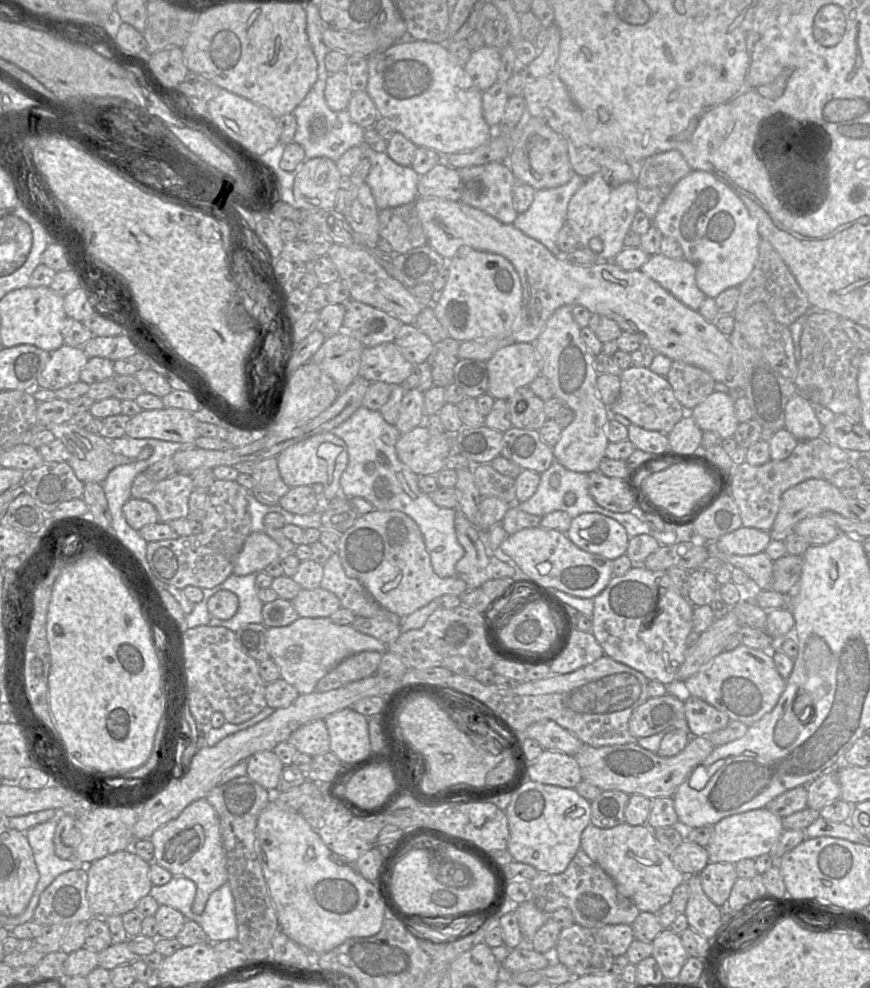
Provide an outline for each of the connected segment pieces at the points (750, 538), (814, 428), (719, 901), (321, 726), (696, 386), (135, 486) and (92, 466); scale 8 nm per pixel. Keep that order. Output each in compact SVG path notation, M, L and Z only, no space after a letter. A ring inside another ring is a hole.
M741 526L708 543L715 543L715 547L722 552L746 556L763 552L771 540L769 531Z
M799 392L794 394L785 407L785 427L798 441L822 436L823 426L817 419L812 403Z
M709 862L699 875L705 894L714 904L723 907L738 878L735 864Z
M315 720L295 730L286 741L297 752L315 757L330 751L330 737L324 720Z
M678 360L672 361L666 378L686 411L710 395L716 382L707 371Z
M145 472L139 473L131 486L131 498L142 499L150 502L156 509L159 521L170 522L172 520L187 518L189 510L189 497L194 490L191 474L177 473L164 480L151 480Z
M64 422L46 428L64 443L70 452L67 463L83 483L101 483L116 466L133 462L133 459L114 451L111 440L75 423Z

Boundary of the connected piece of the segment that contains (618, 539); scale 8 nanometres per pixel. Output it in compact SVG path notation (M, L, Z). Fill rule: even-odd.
M597 512L582 513L571 520L565 533L579 548L614 560L626 553L629 536L615 519Z

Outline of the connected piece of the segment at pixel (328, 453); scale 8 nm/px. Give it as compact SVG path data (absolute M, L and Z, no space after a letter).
M332 432L315 434L295 443L283 450L277 457L278 469L284 483L292 488L297 486L312 486L315 483L323 485L322 501L329 502L340 494L340 478L348 464L346 443Z

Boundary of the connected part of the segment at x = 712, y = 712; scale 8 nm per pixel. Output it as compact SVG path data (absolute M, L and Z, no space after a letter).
M683 693L685 719L692 737L709 735L724 729L730 722L729 717L704 700Z

